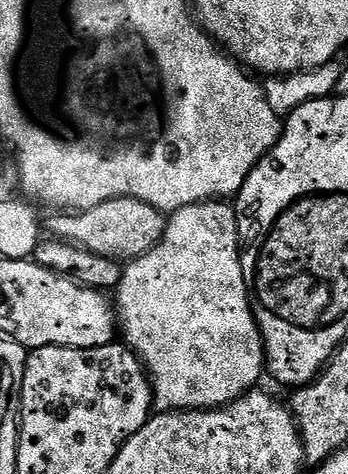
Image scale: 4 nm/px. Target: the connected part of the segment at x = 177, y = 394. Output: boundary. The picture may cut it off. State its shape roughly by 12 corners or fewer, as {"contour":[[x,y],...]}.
{"contour":[[182,206],[114,289],[160,412],[265,375],[240,221]]}

